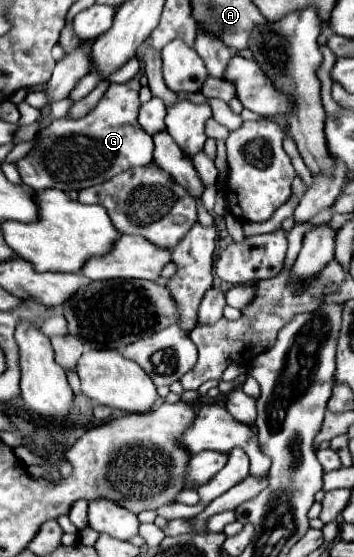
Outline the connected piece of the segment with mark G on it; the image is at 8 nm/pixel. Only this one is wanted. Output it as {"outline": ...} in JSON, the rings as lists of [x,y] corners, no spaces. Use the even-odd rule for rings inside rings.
{"outline":[[[139,76],[127,84],[109,84],[99,104],[87,116],[79,120],[69,116],[53,120],[53,124],[41,132],[31,154],[17,162],[23,184],[35,190],[59,188],[65,192],[79,192],[83,188],[111,180],[129,168],[153,162],[153,140],[145,130],[141,130],[141,124],[137,122],[139,88]],[[25,164],[31,164],[35,174],[25,174]]]}

